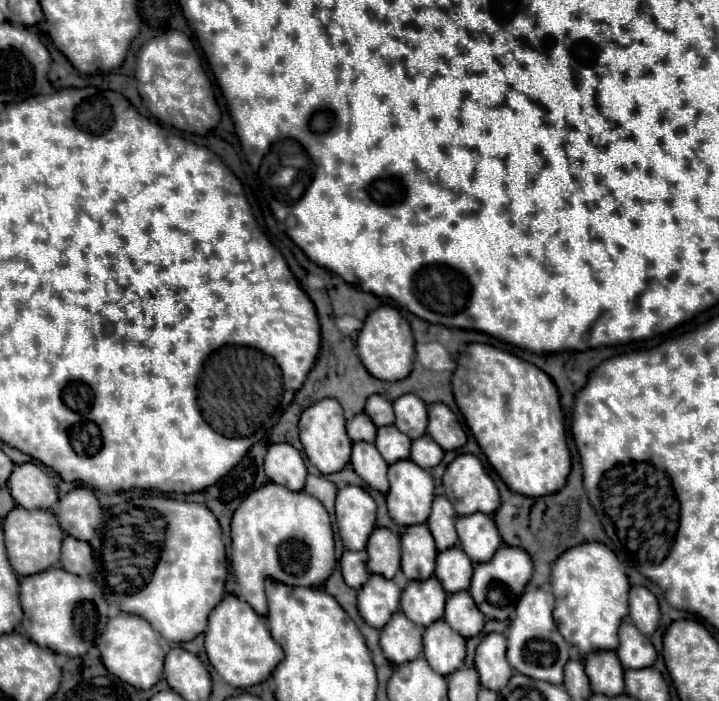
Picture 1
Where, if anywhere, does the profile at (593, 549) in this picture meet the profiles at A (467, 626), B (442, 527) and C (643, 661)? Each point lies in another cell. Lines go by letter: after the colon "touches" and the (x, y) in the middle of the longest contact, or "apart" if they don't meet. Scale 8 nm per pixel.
A: apart
B: apart
C: touches (618, 634)

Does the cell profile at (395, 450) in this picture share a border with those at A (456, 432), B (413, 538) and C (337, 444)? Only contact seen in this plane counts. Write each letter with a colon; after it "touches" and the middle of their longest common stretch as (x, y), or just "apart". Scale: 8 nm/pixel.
A: apart
B: apart
C: apart

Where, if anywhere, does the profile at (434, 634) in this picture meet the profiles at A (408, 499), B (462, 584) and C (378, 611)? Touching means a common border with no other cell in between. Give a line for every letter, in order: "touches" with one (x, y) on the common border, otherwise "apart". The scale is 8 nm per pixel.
A: apart
B: apart
C: apart

